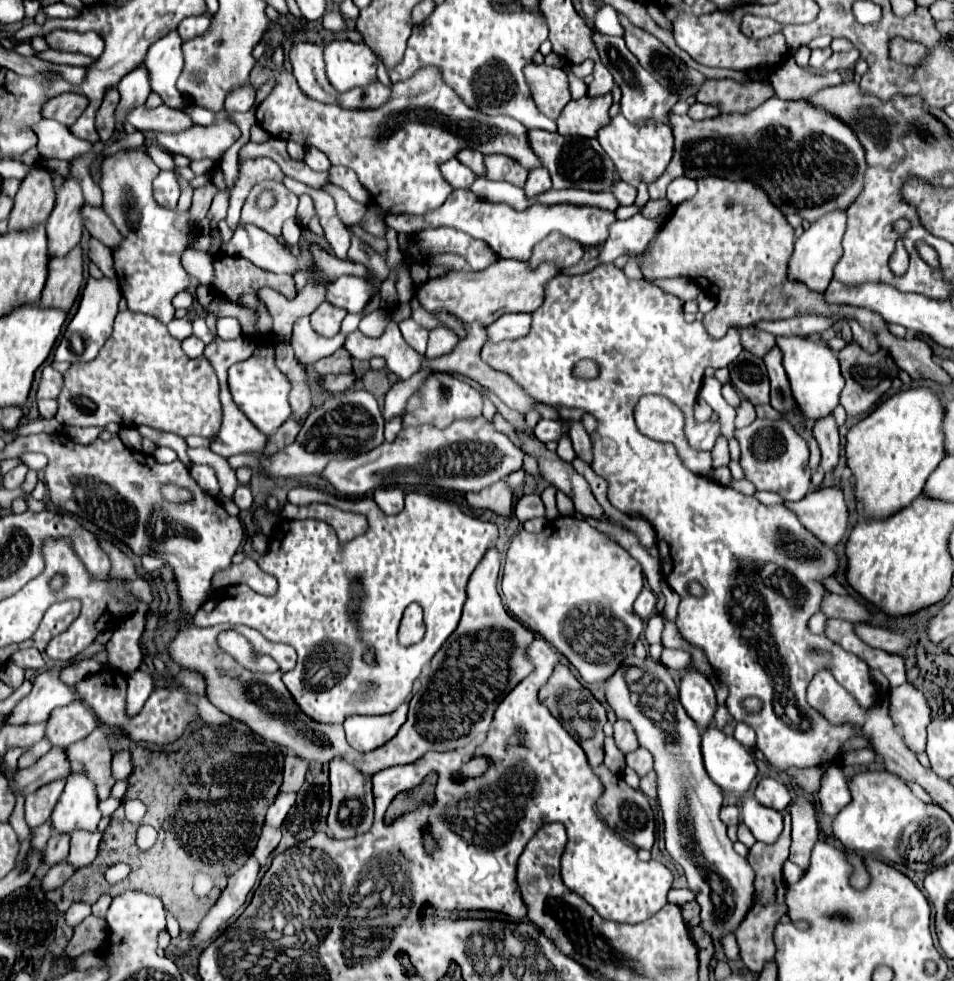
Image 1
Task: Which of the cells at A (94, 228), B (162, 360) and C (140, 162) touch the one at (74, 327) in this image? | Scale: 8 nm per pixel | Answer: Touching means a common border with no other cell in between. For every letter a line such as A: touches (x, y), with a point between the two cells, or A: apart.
A: apart
B: touches (103, 344)
C: touches (119, 287)

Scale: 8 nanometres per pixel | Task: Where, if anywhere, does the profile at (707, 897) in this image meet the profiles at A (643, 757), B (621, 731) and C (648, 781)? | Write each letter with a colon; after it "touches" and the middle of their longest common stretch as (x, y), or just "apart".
A: touches (649, 753)
B: touches (632, 726)
C: touches (656, 783)

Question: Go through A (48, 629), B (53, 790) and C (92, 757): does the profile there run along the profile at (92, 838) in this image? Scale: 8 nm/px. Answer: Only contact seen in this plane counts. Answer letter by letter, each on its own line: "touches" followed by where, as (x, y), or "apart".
A: apart
B: apart
C: apart

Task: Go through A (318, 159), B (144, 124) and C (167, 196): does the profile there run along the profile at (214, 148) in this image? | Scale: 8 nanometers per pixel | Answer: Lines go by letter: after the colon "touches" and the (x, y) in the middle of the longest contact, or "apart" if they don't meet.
A: apart
B: touches (173, 130)
C: apart

